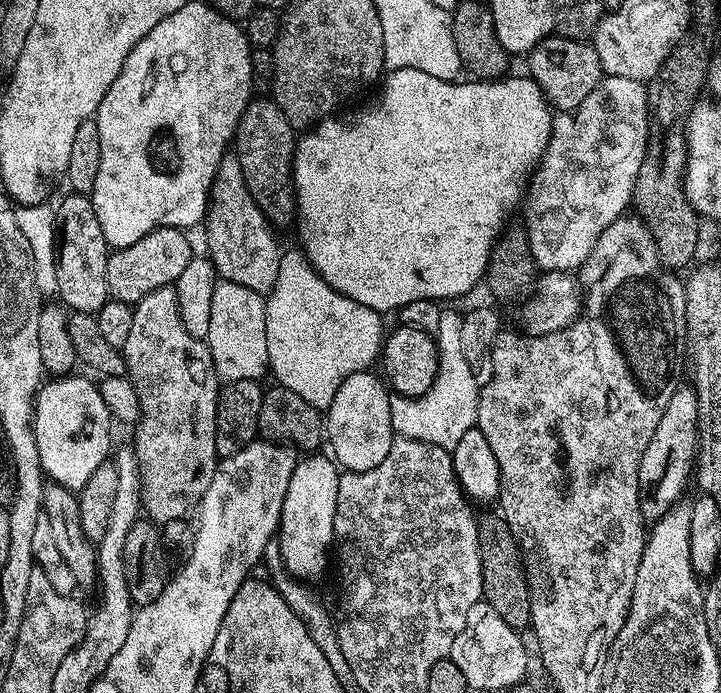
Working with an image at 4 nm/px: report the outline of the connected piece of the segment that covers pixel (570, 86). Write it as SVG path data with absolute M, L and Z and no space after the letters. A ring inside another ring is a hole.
M551 34L541 40L531 52L527 53L528 68L531 79L544 91L545 97L557 109L571 110L577 108L604 79L604 67L596 53L595 43L581 42L565 34Z

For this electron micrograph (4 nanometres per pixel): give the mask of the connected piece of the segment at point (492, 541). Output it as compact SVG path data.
M488 512L479 517L478 558L482 558L482 582L484 583L483 599L498 614L502 614L502 622L517 630L524 630L532 622L532 602L534 593L528 589L528 576L524 573L524 560L520 557L520 548L516 545L516 536L512 528L504 524L504 520L494 513Z

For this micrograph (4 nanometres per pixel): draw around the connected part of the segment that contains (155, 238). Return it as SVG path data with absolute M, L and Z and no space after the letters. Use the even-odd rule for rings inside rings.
M183 227L156 228L134 242L134 246L113 251L108 258L108 291L111 299L134 306L151 292L175 285L178 274L186 270L194 255L187 234Z

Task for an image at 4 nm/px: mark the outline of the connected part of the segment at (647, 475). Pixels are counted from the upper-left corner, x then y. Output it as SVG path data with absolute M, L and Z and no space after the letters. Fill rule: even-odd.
M682 386L670 400L658 430L654 430L654 438L650 446L646 446L646 454L642 454L642 462L638 466L638 482L640 483L640 509L645 521L655 522L677 507L676 504L684 496L688 483L693 483L694 473L698 468L700 451L700 434L698 425L698 400L691 387Z

